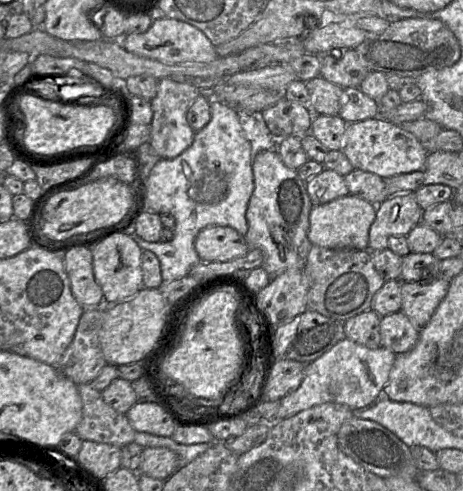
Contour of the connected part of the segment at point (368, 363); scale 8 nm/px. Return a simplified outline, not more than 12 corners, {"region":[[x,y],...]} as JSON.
{"region":[[347,338],[306,364],[278,419],[383,396],[396,354]]}

